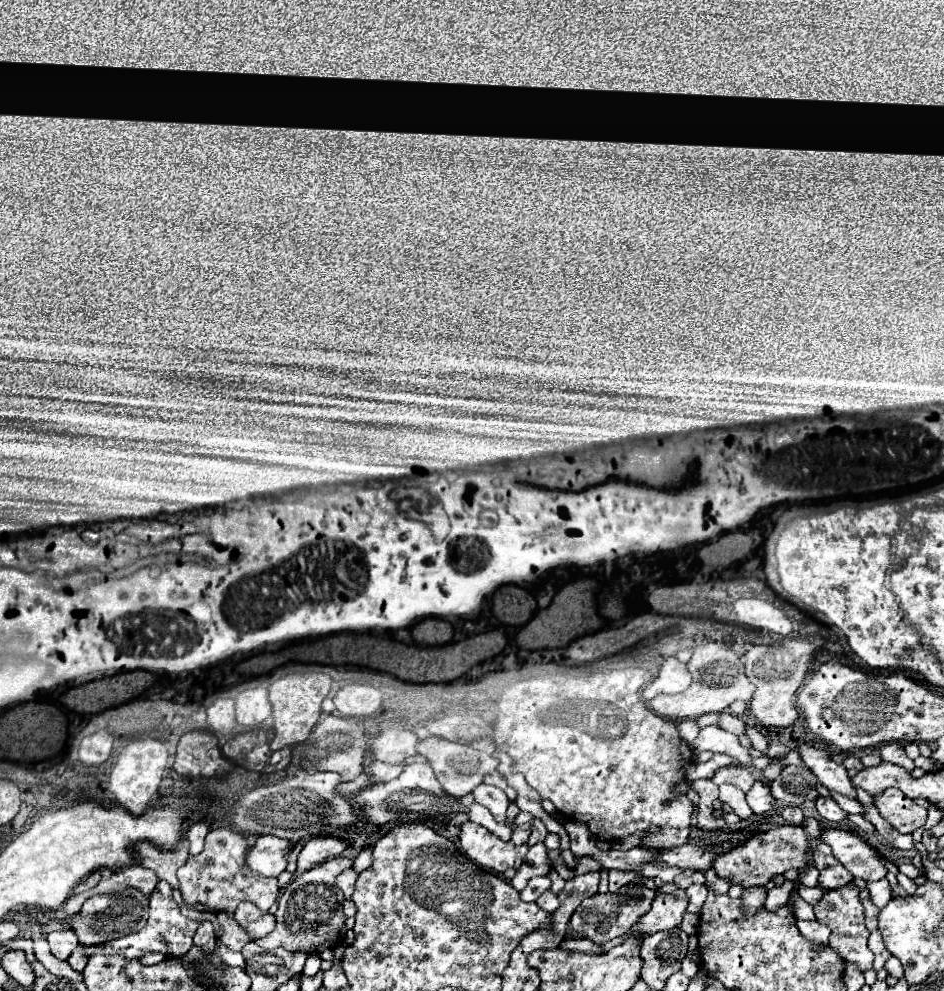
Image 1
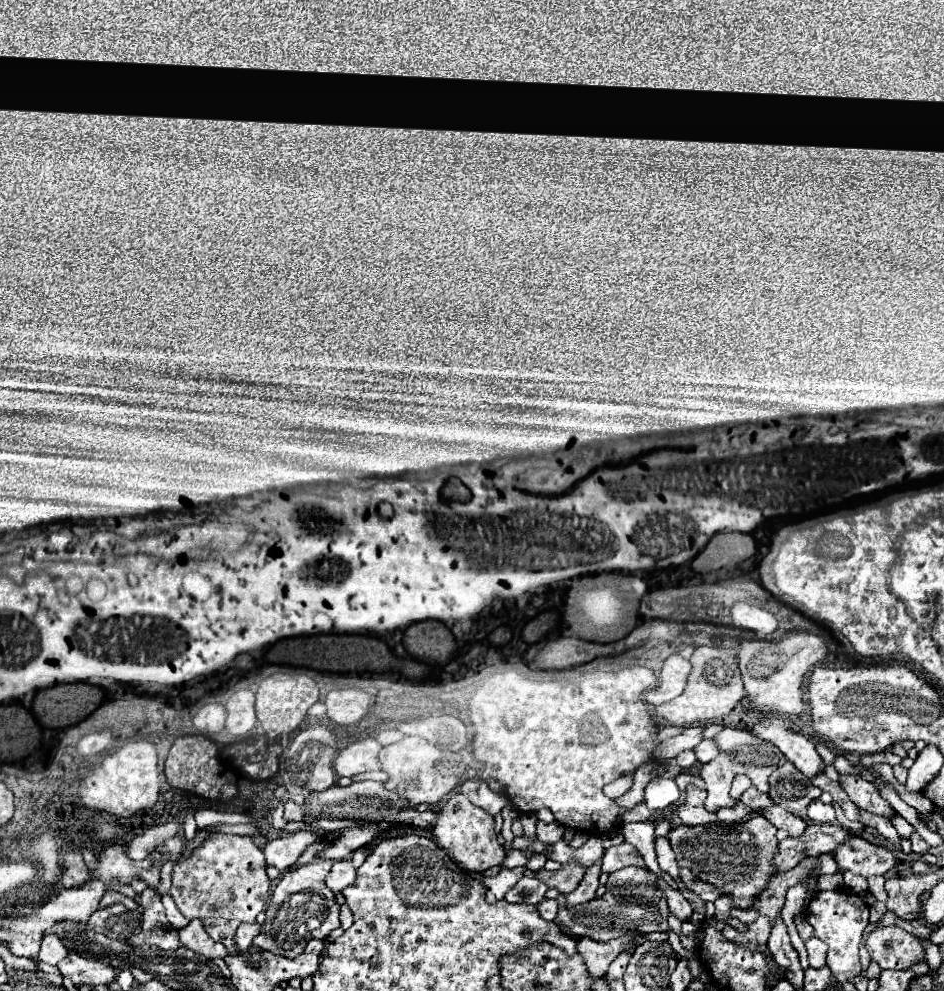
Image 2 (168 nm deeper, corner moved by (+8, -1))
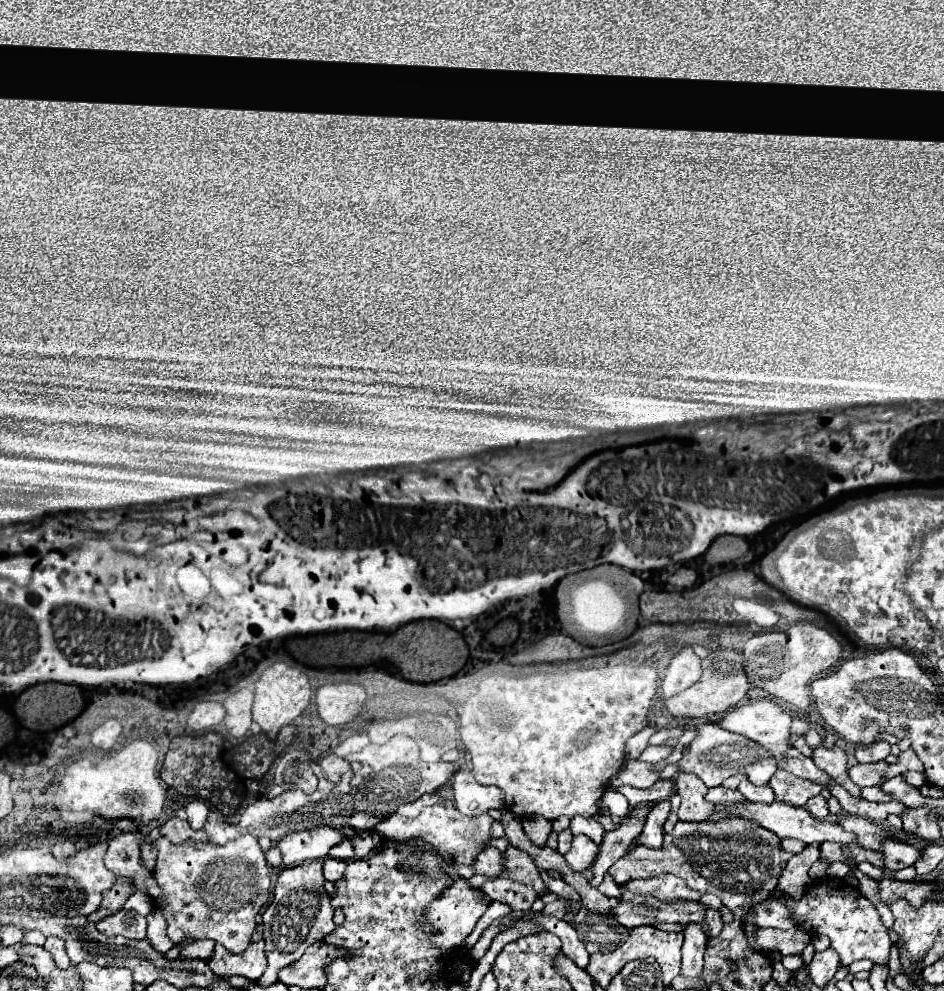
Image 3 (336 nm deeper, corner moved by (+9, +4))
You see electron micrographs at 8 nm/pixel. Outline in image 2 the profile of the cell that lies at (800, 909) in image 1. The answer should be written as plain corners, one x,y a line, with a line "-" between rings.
797,915
795,917
795,925
797,925
797,931
799,931
799,935
801,935
803,941
807,941
807,939
813,937
813,927
807,923
805,915

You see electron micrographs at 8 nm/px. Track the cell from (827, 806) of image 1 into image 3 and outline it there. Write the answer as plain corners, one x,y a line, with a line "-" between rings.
816,796
816,798
808,800
806,808
808,808
808,812
810,812
814,818
820,818
820,820
824,820
824,818
830,814
830,812
828,812
828,802
826,802
822,796

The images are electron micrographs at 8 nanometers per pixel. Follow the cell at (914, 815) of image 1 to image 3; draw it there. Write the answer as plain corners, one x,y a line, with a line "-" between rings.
818,746
814,748
814,756
812,760
816,762
816,766
820,770
824,770
826,774
830,774
830,778
834,778
842,788
846,788
852,796
856,798
862,798
862,788
856,786
850,776
848,776
848,770
846,770
846,754
840,746

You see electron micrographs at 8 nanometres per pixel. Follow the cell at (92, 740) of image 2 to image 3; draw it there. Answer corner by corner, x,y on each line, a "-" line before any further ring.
106,720
102,726
98,726
94,732
92,732
92,746
100,748
100,750
112,750
112,746
116,744
118,736
122,732
122,726
118,720

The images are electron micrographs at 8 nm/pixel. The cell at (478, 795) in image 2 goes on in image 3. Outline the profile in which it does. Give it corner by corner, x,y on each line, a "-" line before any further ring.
460,770
452,780
454,802
466,816
478,816
492,808
504,808
504,792
496,786
482,786
474,780
472,772

